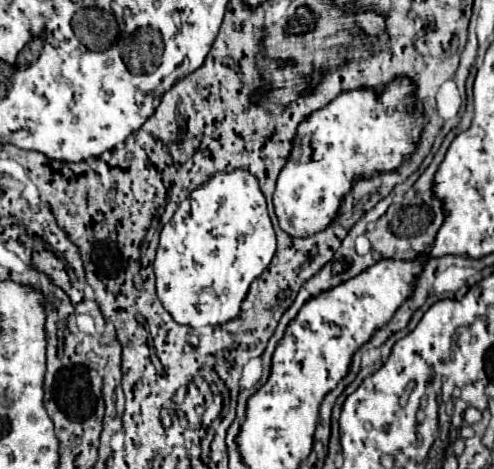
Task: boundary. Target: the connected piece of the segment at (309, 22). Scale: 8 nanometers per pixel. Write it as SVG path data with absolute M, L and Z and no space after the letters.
M300 5L286 25L288 35L304 35L316 29L316 13L308 5Z

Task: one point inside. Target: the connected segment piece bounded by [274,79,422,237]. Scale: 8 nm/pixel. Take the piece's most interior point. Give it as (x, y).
(359, 134)

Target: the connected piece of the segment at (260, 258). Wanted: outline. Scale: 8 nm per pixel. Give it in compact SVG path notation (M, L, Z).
M236 169L232 173L220 173L220 175L214 175L204 187L192 191L178 207L178 211L174 213L174 217L170 219L170 223L164 225L162 233L160 233L160 247L158 247L158 253L156 253L154 260L154 273L156 273L156 293L162 301L162 305L166 307L166 311L174 317L174 321L182 323L182 325L190 325L194 329L200 329L204 325L220 325L220 323L226 323L234 317L238 317L240 313L240 303L244 301L246 293L248 293L248 287L254 279L258 279L262 275L262 271L270 265L272 257L276 253L276 235L274 235L274 227L272 227L272 221L268 217L268 211L266 211L266 199L258 187L258 181L254 179L254 175L250 175L248 171L242 171L242 169Z

